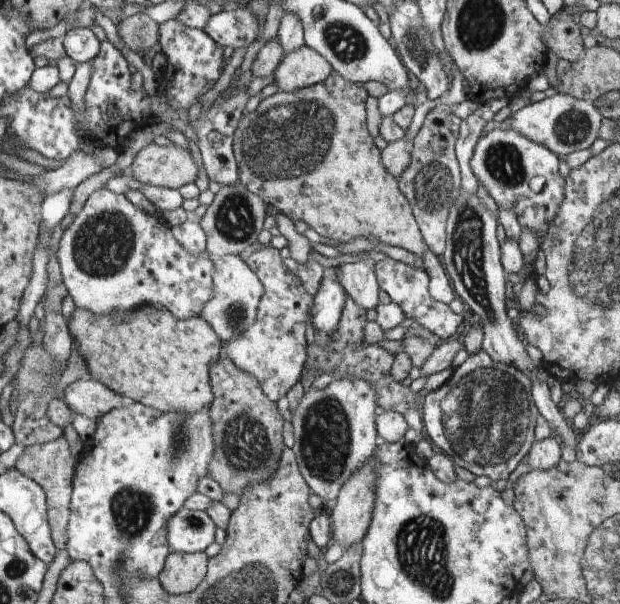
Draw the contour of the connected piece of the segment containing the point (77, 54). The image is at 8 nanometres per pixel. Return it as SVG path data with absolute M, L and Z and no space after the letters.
M70 28L66 31L62 40L65 53L77 64L91 62L98 55L99 45L101 44L90 28Z

